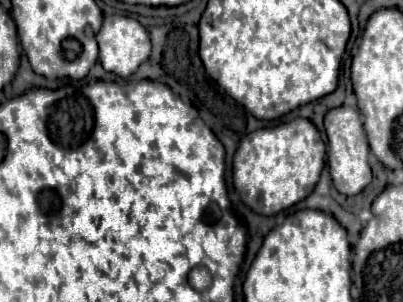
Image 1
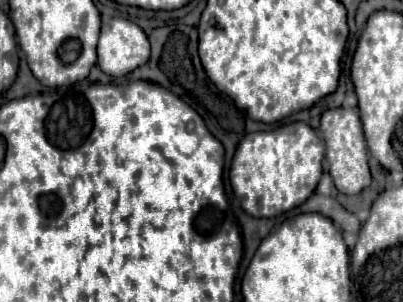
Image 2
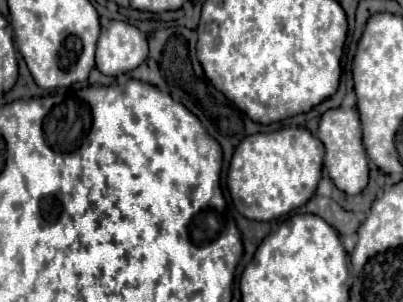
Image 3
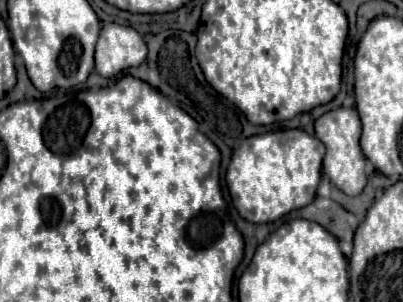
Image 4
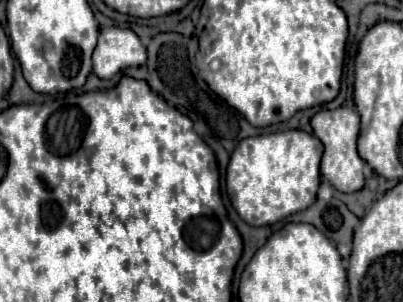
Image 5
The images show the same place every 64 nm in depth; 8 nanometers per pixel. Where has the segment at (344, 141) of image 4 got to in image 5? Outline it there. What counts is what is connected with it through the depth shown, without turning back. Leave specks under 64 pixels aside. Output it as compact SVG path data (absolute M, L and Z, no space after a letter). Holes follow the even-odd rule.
M340 106L336 110L322 110L310 120L314 136L324 144L324 154L320 162L322 176L342 192L358 192L364 186L364 160L356 152L356 138L360 130L360 114L354 108Z

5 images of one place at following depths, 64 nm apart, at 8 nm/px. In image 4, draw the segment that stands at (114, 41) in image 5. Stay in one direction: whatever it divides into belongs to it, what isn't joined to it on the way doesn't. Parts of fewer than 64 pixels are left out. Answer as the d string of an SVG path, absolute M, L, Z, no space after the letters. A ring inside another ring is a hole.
M106 24L100 30L96 44L96 72L110 78L130 66L140 66L146 60L146 44L142 36L120 24Z

